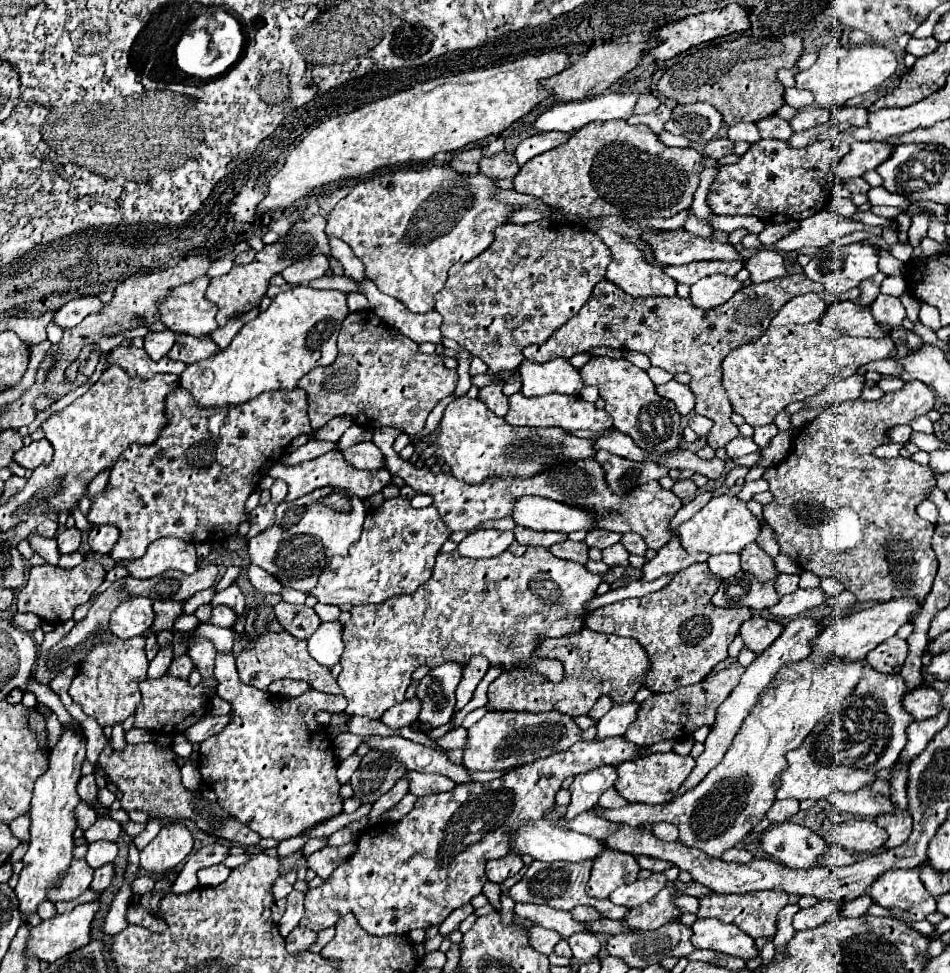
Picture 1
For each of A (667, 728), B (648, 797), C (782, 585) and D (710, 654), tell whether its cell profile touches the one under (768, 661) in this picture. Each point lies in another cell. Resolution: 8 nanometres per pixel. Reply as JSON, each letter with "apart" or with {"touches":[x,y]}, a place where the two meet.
{"A":{"touches":[727,697]},"B":{"touches":[685,779]},"C":"apart","D":"apart"}

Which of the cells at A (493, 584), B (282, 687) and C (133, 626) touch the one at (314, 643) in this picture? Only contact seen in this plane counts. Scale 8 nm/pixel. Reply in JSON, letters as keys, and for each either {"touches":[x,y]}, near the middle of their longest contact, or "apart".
{"A":{"touches":[343,643]},"B":"apart","C":"apart"}

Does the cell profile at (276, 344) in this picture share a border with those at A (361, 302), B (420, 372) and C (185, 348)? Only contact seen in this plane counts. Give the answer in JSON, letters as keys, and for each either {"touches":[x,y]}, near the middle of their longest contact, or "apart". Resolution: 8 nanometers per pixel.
{"A":{"touches":[347,304]},"B":{"touches":[336,356]},"C":{"touches":[204,358]}}

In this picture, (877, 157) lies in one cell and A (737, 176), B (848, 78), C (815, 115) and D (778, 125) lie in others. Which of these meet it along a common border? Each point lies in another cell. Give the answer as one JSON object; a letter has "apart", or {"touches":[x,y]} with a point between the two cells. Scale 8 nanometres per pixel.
{"A":{"touches":[837,163]},"B":"apart","C":"apart","D":"apart"}

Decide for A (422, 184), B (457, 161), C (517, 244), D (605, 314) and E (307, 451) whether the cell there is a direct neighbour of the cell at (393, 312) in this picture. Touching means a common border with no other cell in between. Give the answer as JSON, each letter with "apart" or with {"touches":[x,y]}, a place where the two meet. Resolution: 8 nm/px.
{"A":{"touches":[396,298]},"B":"apart","C":{"touches":[441,321]},"D":"apart","E":"apart"}

